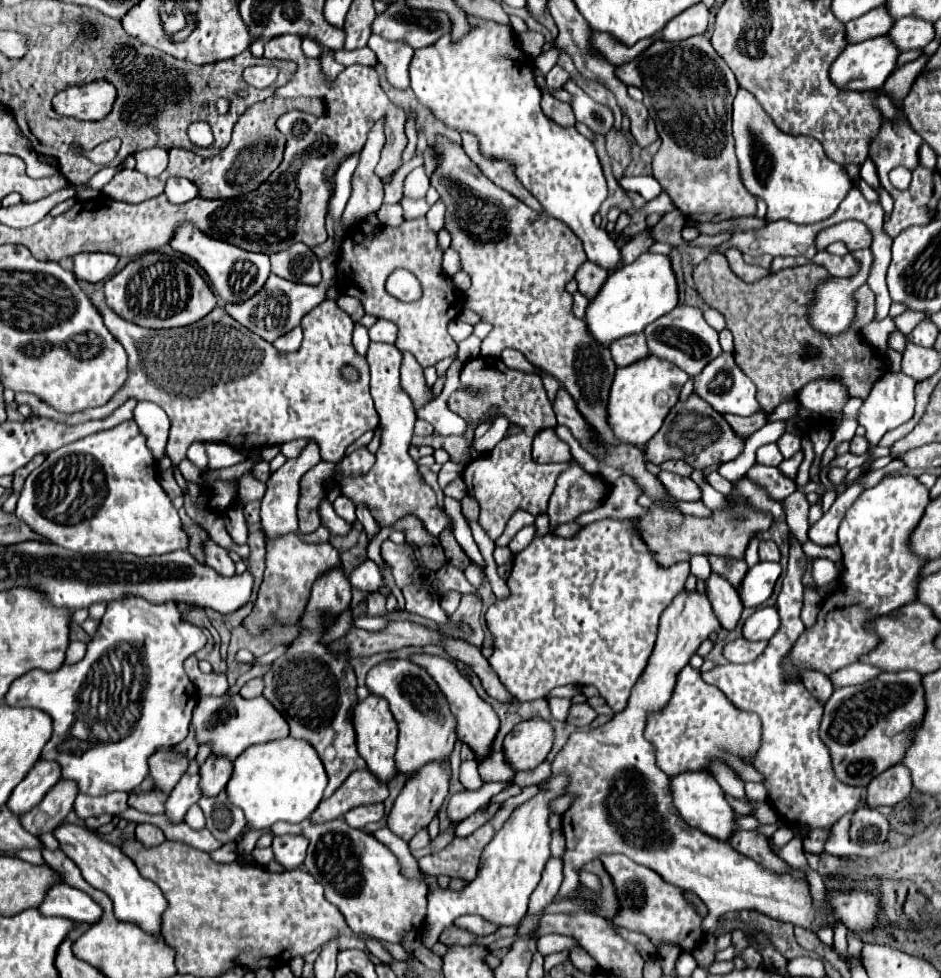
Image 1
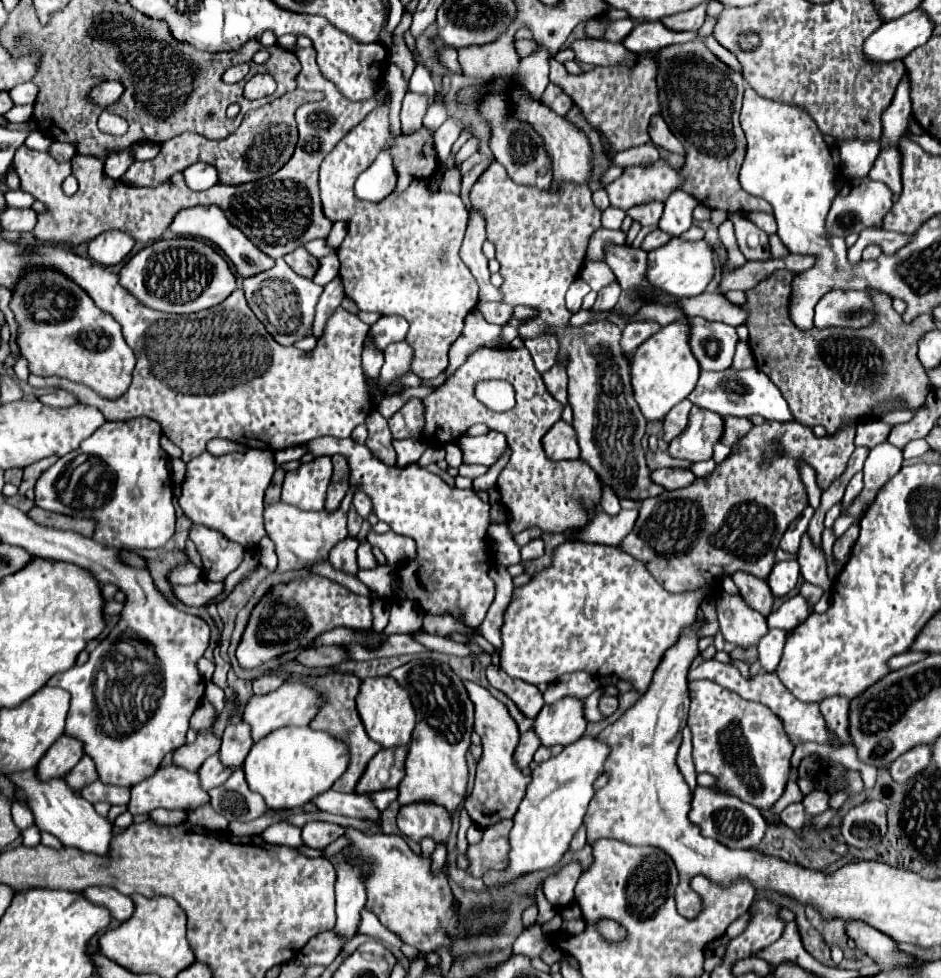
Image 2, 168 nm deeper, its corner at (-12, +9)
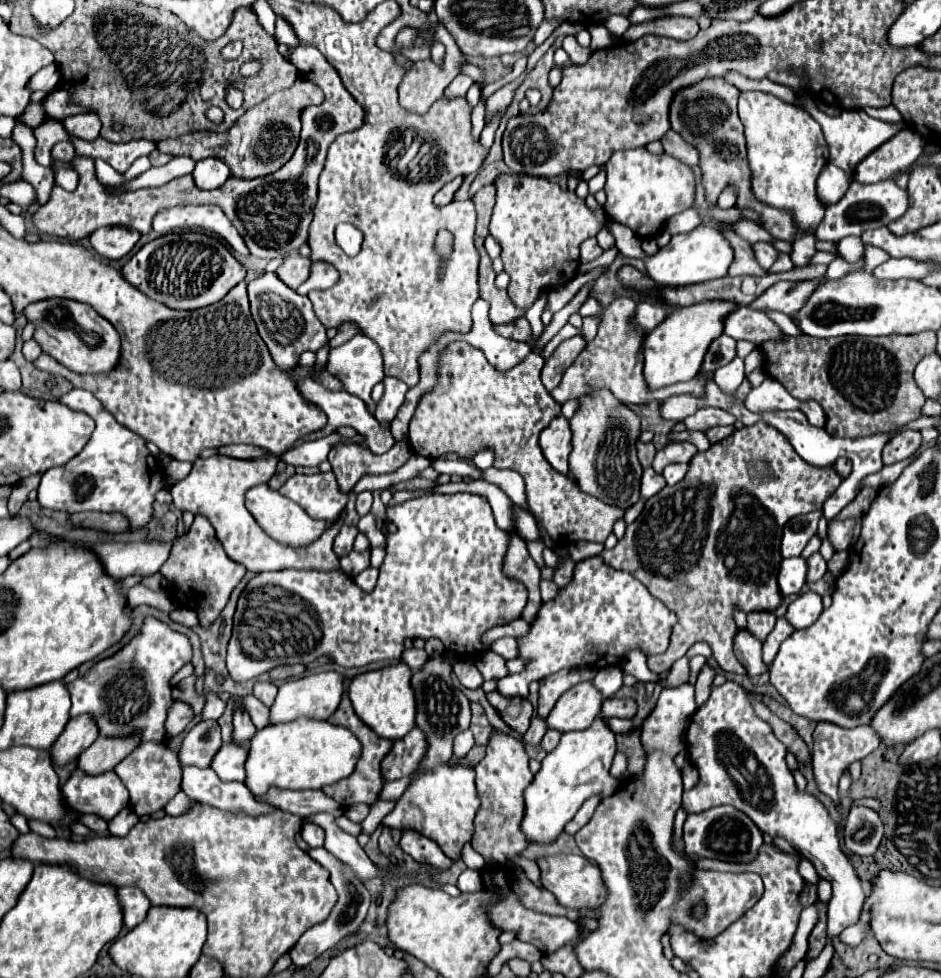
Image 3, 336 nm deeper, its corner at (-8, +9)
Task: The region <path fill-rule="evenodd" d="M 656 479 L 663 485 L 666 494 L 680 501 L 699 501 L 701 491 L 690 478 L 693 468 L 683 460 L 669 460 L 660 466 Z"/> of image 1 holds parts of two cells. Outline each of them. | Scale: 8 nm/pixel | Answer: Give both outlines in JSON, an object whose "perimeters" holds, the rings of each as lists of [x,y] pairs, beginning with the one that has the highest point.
{"perimeters":[[[[669,460],[661,464],[660,469],[662,471],[676,473],[677,475],[682,477],[690,477],[691,472],[694,471],[693,468],[683,460]]],[[[661,470],[656,479],[663,485],[666,494],[677,500],[688,502],[701,500],[701,491],[690,477]]]]}

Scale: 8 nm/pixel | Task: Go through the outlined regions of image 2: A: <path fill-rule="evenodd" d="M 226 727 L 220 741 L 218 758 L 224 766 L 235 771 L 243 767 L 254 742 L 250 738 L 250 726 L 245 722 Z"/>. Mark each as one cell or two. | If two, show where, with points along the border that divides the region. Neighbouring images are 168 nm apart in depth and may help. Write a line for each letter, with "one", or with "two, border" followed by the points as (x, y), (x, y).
A: one

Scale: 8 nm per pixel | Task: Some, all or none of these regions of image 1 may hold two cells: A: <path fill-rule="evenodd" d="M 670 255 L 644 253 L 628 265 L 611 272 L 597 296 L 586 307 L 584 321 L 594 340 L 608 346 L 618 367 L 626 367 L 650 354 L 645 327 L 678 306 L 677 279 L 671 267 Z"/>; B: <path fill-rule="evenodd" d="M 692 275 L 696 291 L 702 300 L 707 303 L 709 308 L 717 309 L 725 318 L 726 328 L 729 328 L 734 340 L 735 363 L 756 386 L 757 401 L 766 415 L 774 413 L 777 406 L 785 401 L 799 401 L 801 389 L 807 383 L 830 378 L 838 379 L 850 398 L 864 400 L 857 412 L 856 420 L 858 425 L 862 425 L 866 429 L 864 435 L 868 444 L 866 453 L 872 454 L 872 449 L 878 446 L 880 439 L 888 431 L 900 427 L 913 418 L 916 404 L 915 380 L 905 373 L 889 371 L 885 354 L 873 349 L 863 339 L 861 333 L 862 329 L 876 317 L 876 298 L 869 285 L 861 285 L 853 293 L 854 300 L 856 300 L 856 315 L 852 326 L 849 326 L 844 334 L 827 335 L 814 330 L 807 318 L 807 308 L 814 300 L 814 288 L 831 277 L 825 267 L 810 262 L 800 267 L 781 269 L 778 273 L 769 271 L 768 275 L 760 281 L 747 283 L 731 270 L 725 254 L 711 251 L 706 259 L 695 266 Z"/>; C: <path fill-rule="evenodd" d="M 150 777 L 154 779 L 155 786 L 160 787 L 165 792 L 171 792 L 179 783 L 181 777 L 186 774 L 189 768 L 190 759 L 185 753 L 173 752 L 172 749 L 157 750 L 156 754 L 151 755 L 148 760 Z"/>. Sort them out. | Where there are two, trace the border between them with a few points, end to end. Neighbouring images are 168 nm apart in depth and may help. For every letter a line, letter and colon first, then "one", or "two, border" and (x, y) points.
A: two, border (643, 332), (617, 338), (608, 346)
B: two, border (887, 369), (873, 384), (864, 399)
C: one

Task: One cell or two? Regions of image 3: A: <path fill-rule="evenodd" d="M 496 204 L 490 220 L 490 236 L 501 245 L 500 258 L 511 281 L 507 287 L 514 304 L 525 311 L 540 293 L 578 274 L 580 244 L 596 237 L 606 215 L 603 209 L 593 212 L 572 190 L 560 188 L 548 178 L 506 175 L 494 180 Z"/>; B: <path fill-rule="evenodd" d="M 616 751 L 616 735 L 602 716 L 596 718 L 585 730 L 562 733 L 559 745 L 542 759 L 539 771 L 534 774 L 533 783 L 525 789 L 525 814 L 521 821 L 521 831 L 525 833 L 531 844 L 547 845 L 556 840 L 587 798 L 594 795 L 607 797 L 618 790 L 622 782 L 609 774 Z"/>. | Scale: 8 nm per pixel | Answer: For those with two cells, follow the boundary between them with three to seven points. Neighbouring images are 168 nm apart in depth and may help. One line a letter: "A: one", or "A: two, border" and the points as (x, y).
A: one
B: one

